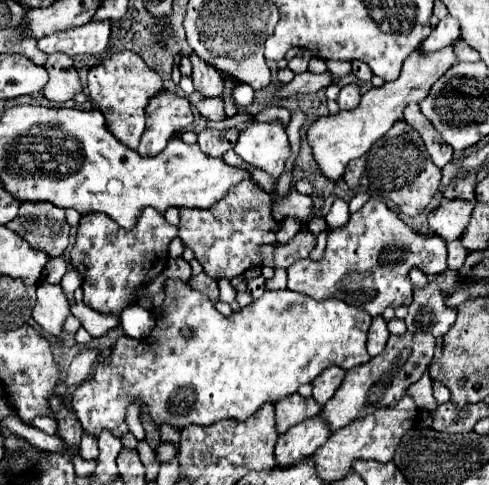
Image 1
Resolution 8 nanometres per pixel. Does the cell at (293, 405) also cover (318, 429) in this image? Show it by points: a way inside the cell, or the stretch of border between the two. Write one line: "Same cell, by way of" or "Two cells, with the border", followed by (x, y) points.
Two cells, with the border (279, 435), (284, 435), (290, 428), (297, 426), (298, 424), (300, 424), (300, 422), (304, 422), (304, 420), (309, 420), (310, 418), (319, 415)

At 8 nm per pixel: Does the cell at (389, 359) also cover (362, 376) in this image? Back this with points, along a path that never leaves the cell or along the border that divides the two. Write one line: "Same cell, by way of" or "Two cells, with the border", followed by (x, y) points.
Same cell, by way of (366, 378)

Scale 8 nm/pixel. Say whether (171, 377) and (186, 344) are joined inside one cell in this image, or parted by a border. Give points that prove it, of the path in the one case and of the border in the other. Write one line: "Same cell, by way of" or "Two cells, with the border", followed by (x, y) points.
Same cell, by way of (182, 359)

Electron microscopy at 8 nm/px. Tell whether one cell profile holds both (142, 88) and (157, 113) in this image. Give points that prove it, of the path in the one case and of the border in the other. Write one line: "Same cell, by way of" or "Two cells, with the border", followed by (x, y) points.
Two cells, with the border (137, 150), (142, 134), (146, 129), (146, 108), (154, 96), (157, 96), (161, 91), (167, 90)

